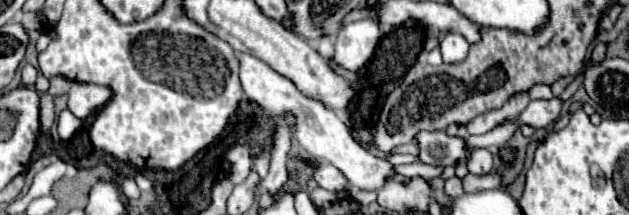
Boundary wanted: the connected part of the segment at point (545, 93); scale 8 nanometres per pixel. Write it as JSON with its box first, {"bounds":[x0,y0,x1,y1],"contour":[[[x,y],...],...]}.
{"bounds":[529,84,553,100],"contour":[[[537,84],[529,90],[529,96],[531,100],[549,100],[553,94],[551,94],[551,88],[545,86],[545,84]]]}

